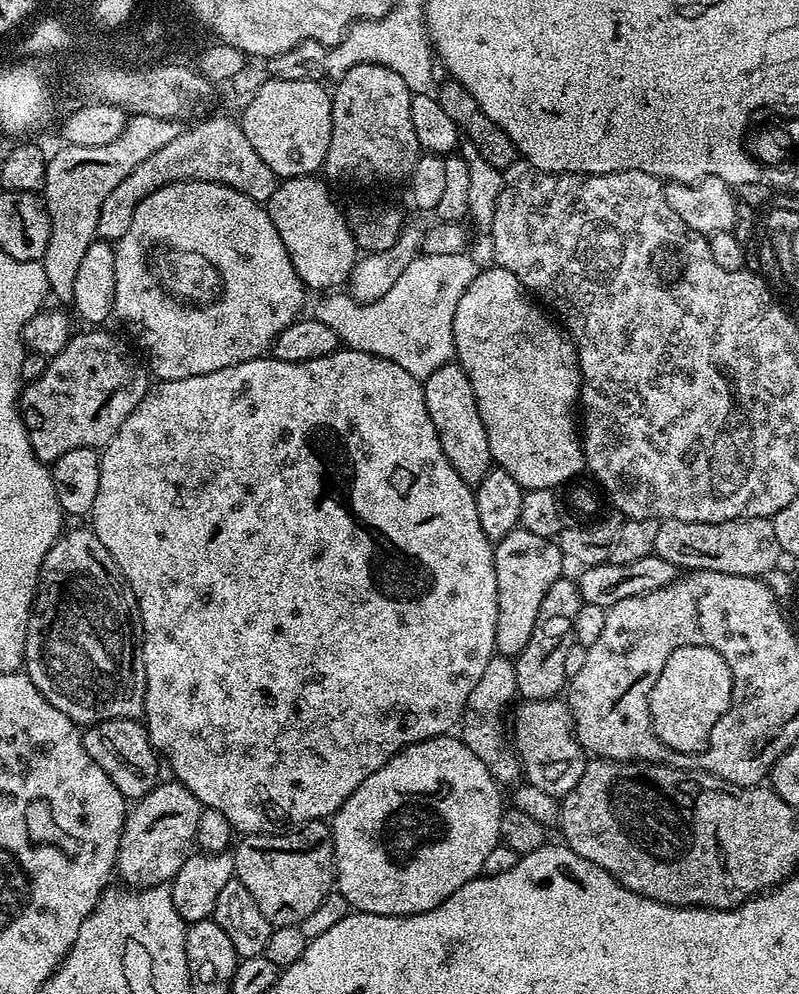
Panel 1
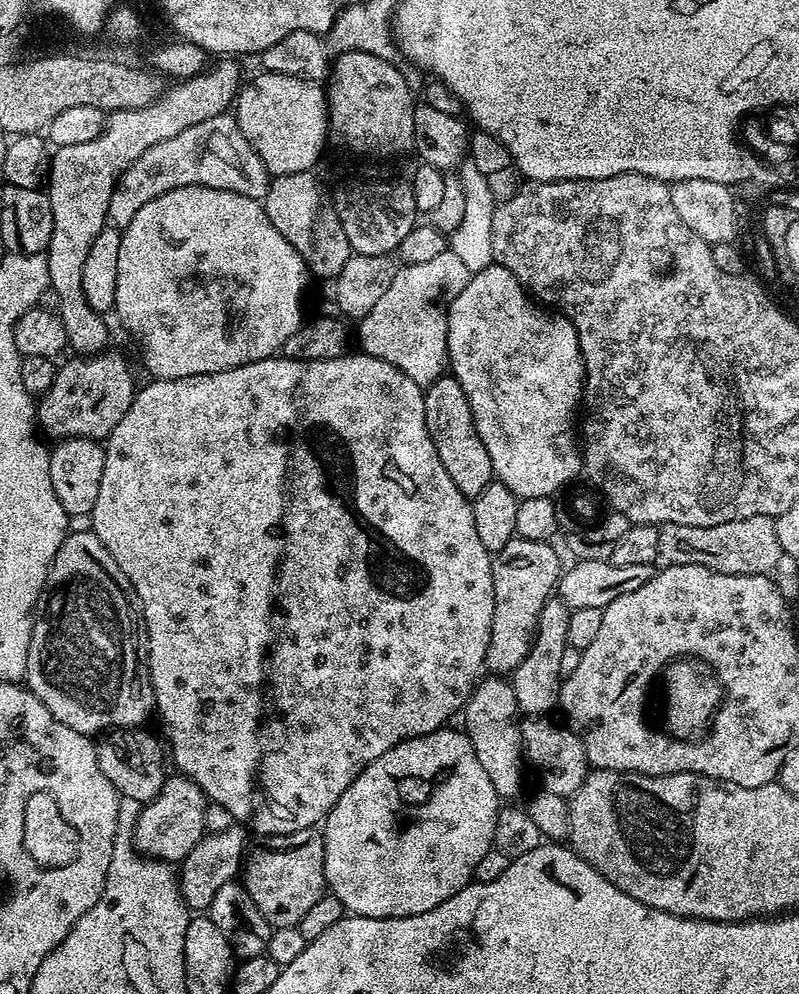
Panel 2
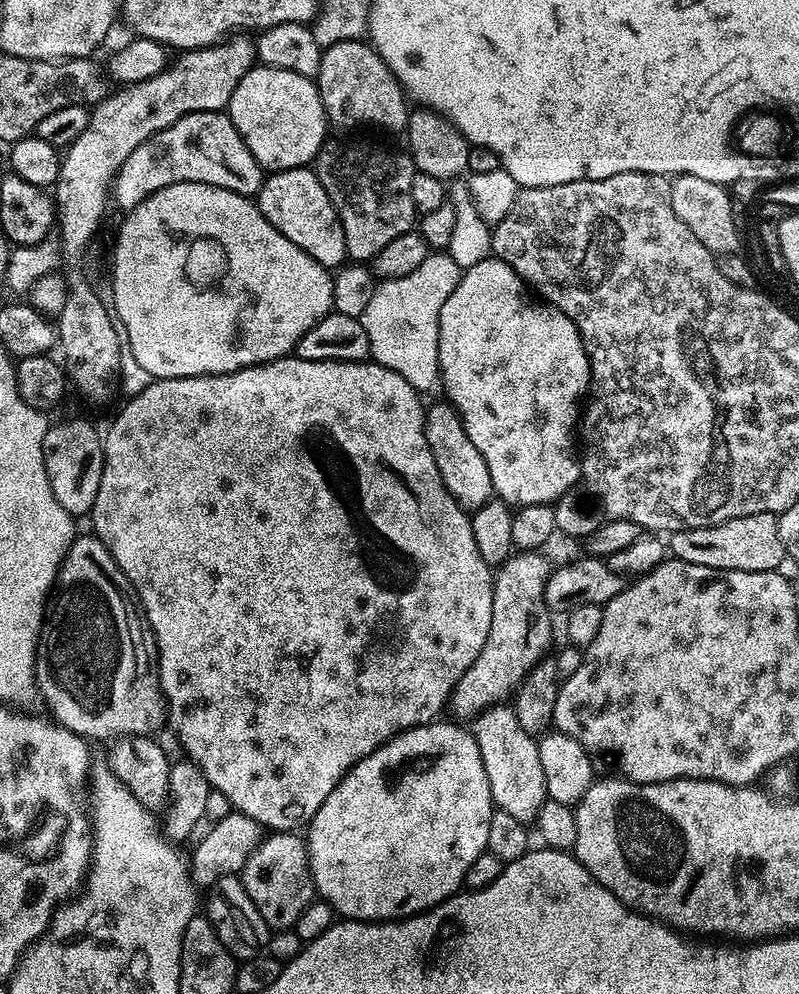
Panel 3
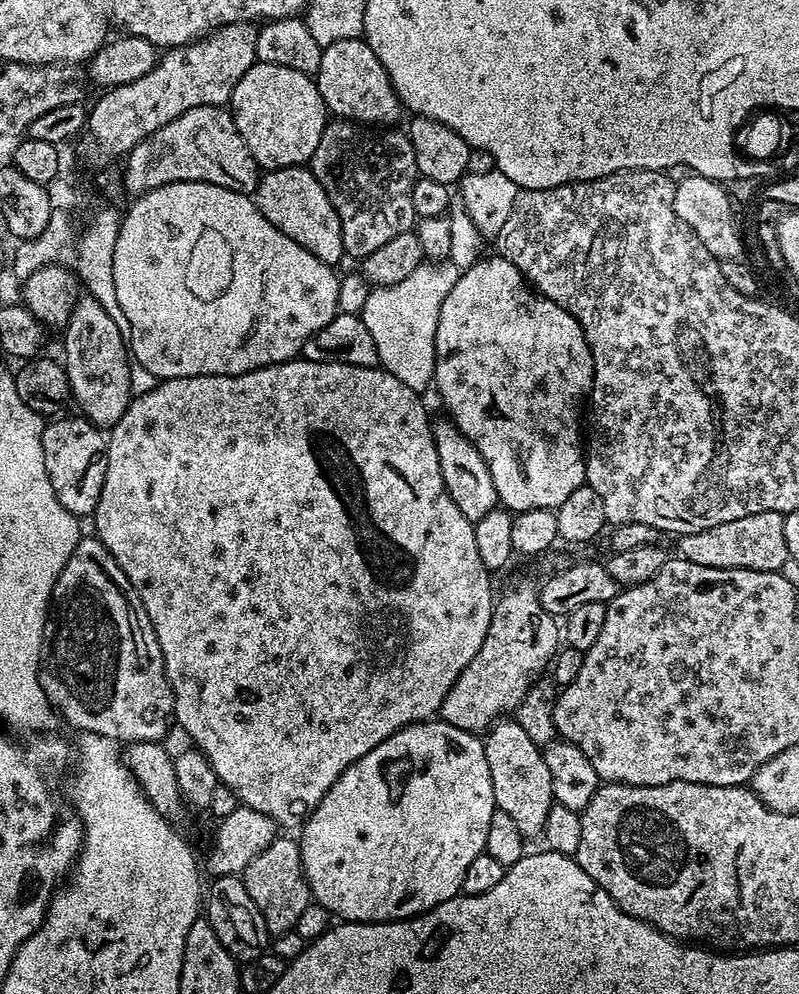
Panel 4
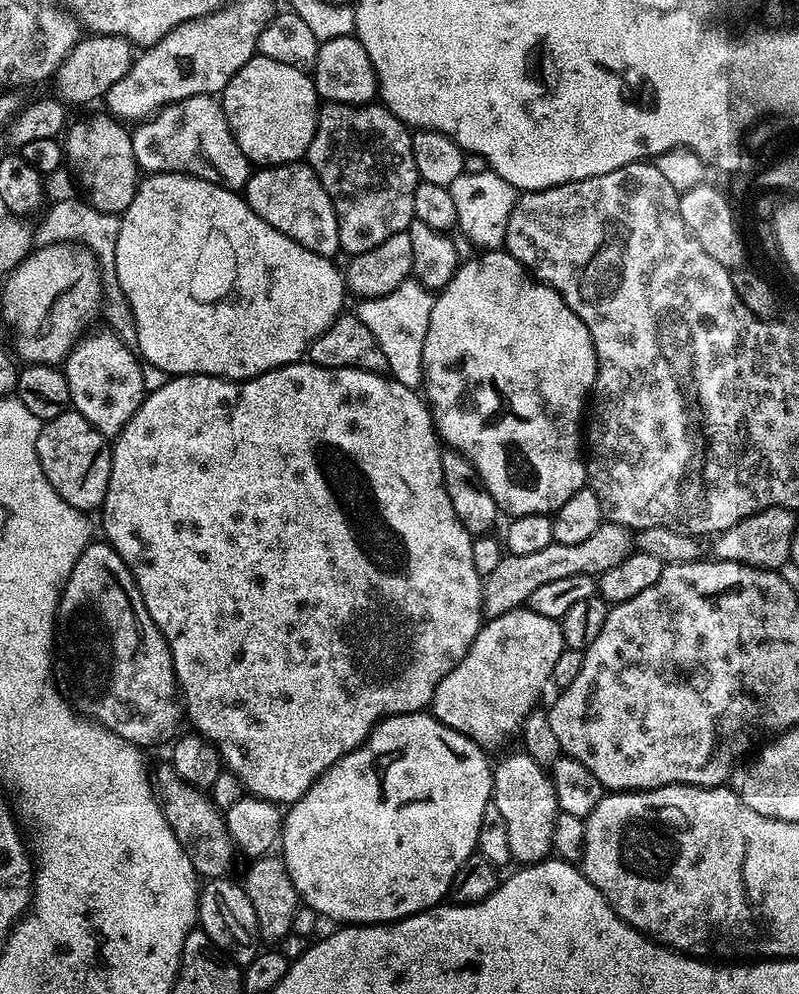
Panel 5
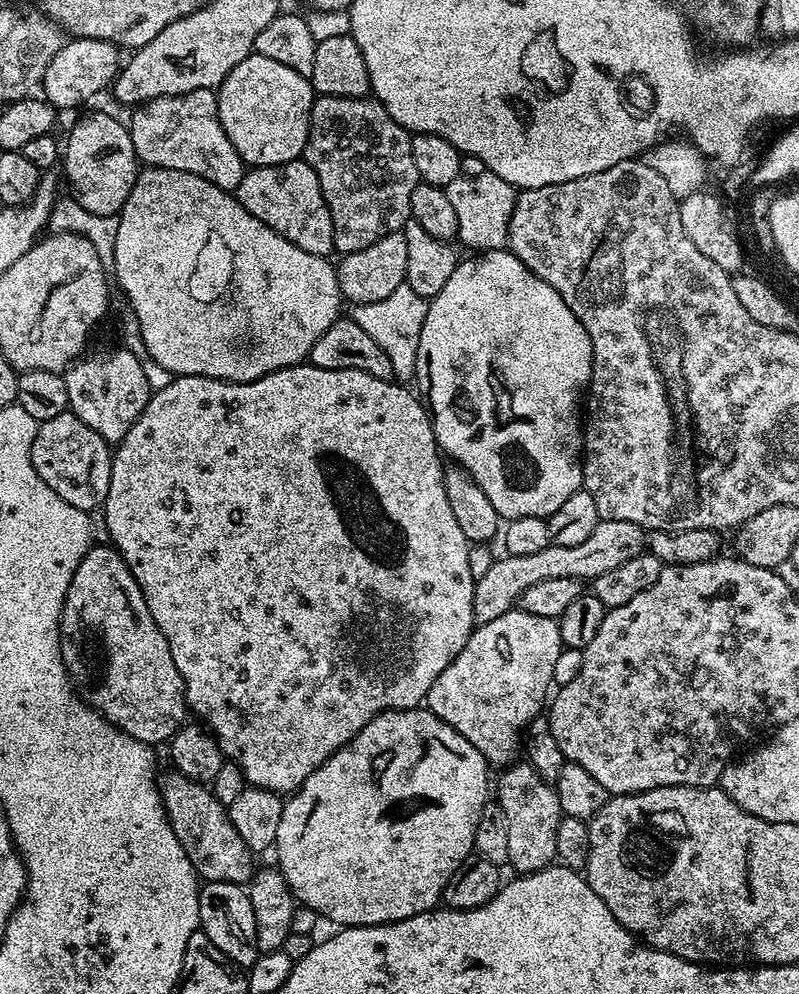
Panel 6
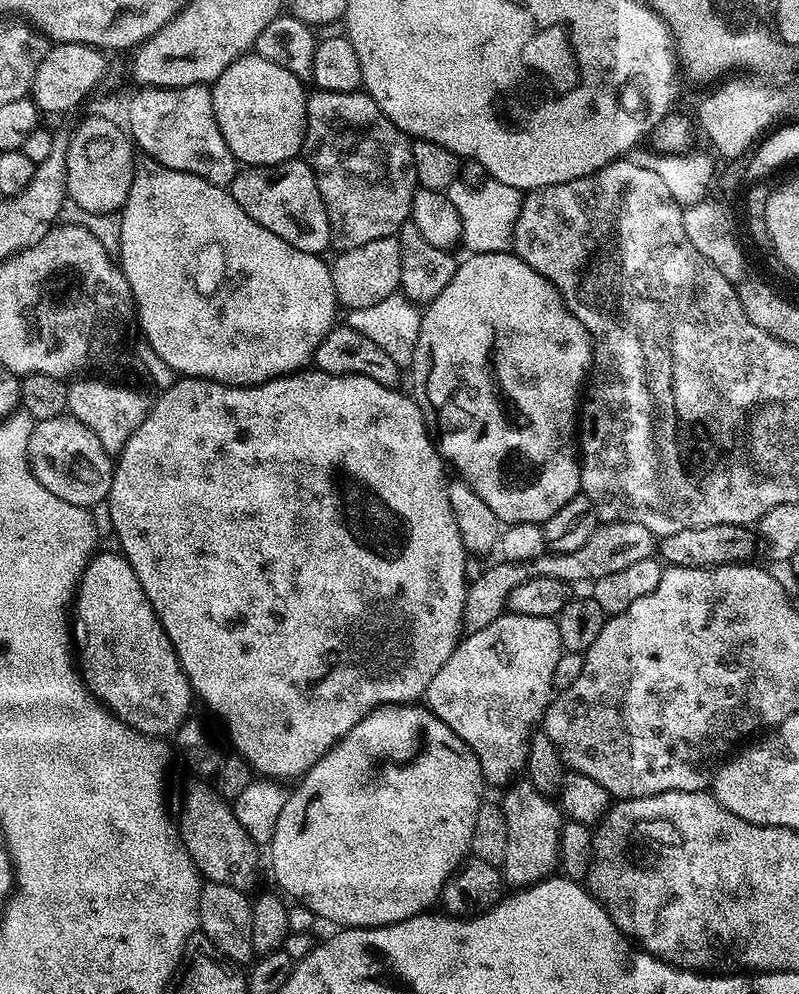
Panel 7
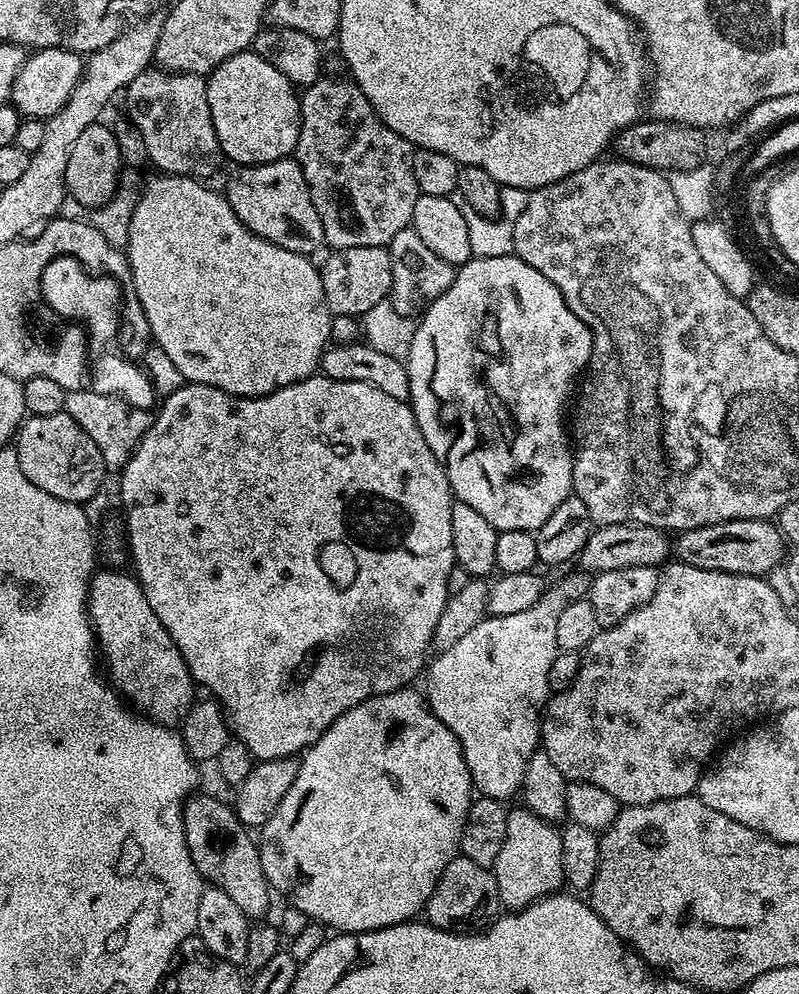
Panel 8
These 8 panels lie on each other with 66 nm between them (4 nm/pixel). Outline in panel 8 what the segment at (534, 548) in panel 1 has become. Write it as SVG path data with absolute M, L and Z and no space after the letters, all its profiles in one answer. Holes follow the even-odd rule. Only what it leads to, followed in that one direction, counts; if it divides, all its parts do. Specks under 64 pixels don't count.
M575 571L562 577L553 588L552 585L545 587L544 597L534 602L530 610L480 620L478 626L471 628L459 642L454 642L454 646L439 653L435 657L437 660L433 659L427 665L426 703L458 738L470 770L473 789L480 796L511 801L511 796L523 789L526 766L541 747L540 721L550 699L550 666L558 651L556 616L562 614L564 607L570 606L571 600L585 599L588 594L589 577L583 571Z

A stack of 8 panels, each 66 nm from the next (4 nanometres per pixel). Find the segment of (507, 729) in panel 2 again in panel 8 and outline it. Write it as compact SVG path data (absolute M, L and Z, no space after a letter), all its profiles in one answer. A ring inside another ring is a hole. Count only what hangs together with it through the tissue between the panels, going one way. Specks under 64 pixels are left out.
M517 806L509 811L506 842L502 842L502 850L498 850L498 858L491 866L496 879L496 895L499 903L508 907L505 909L529 908L534 901L559 893L565 887L560 833L555 823L543 820L526 807Z

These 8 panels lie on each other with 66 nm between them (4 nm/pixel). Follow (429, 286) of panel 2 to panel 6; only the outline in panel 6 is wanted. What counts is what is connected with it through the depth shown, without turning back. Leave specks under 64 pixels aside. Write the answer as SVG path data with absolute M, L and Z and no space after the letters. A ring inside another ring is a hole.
M403 284L394 290L382 302L366 302L365 304L353 304L350 308L350 318L382 346L386 358L390 358L393 377L400 382L408 382L418 372L418 338L422 338L422 322L426 322L426 310L428 300L423 296L414 294L410 286ZM409 379L409 380L408 380Z

